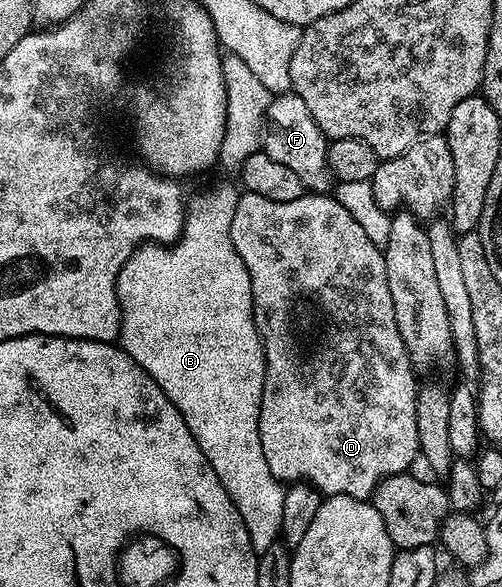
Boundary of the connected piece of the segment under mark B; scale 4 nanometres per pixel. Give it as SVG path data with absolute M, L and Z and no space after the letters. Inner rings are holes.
M218 187L186 216L186 228L177 243L147 243L134 251L118 274L118 304L122 310L120 346L160 385L164 397L176 405L196 445L212 465L220 485L232 497L255 551L261 553L279 542L287 488L268 469L260 445L258 414L264 389L266 354L254 323L252 281L232 241L232 213L238 195L230 187Z

